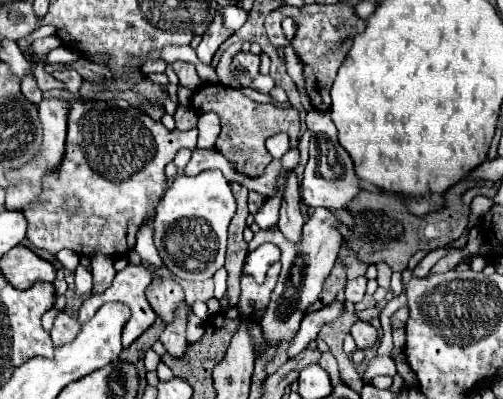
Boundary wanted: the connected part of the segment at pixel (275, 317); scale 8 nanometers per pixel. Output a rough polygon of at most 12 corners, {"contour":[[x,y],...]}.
{"contour":[[316,208],[298,244],[278,228],[282,272],[260,320],[266,344],[292,340],[318,300],[344,242],[330,210]]}

